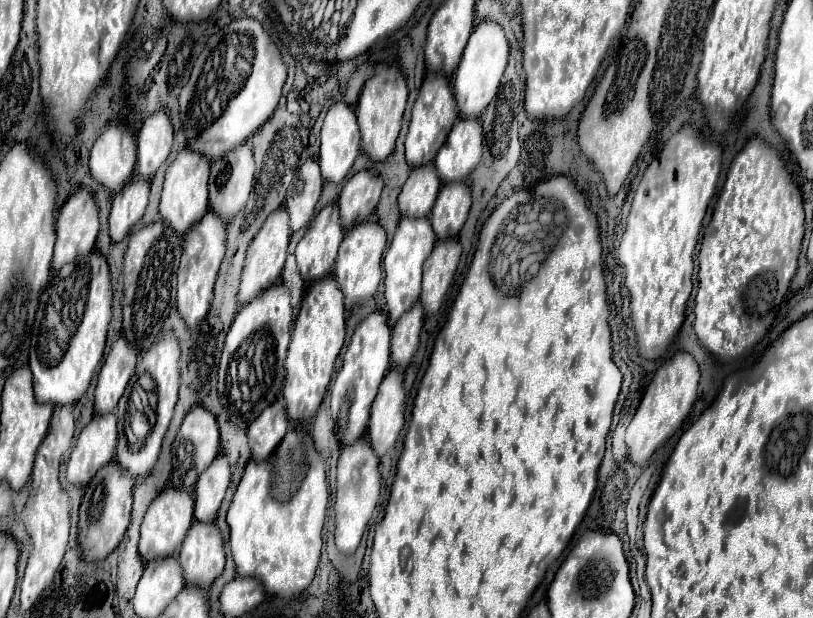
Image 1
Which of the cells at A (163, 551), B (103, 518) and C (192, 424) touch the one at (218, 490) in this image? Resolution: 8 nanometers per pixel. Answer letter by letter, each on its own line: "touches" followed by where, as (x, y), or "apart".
A: touches (193, 505)
B: apart
C: touches (204, 470)

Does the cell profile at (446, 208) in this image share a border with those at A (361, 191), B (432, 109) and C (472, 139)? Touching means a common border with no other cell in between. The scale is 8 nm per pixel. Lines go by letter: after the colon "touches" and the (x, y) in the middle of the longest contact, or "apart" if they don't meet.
A: apart
B: apart
C: touches (454, 181)

